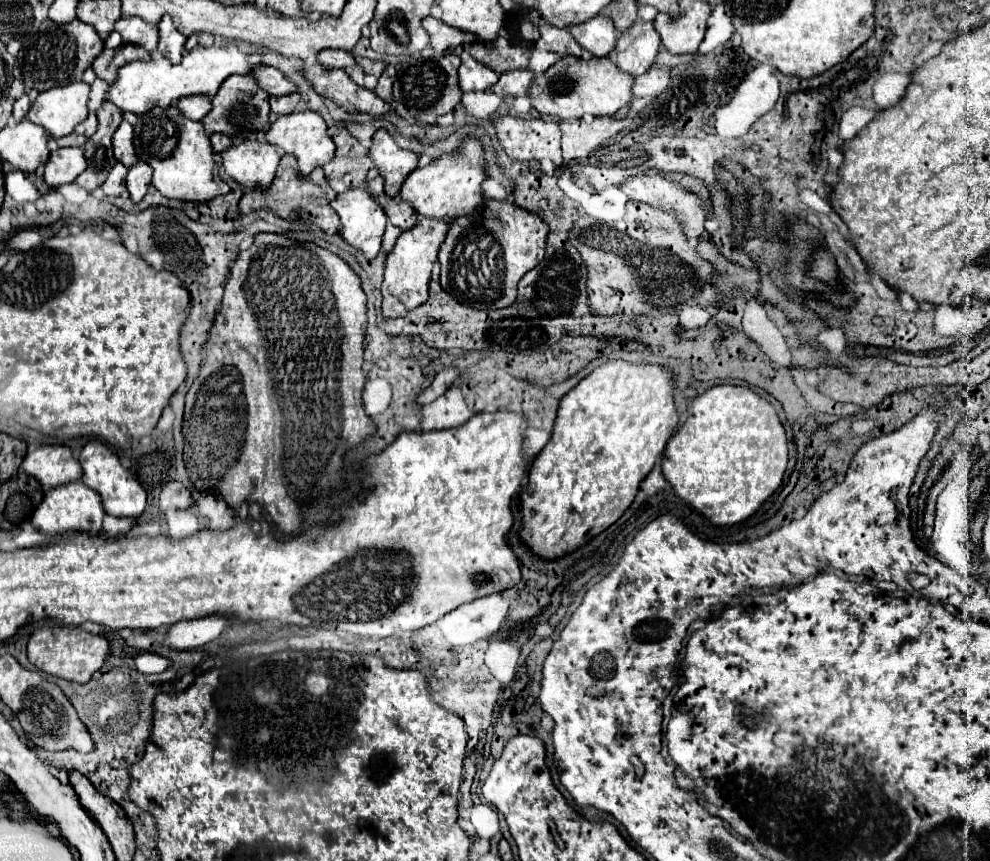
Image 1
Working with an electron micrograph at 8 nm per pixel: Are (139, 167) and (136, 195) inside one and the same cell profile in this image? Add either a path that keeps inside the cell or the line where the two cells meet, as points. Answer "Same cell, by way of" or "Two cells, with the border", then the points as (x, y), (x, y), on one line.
Same cell, by way of (133, 181)

